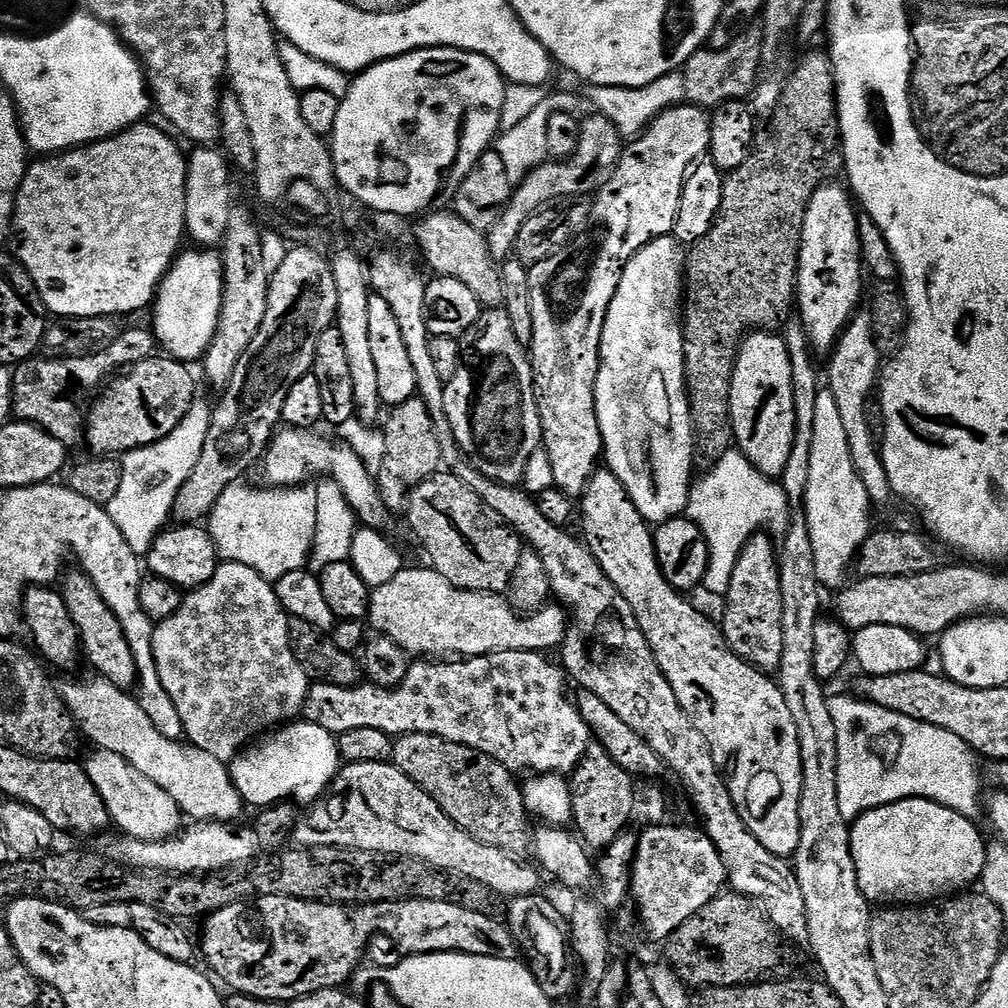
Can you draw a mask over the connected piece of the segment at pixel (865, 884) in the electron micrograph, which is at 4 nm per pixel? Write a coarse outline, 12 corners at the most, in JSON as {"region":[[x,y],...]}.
{"region":[[936,800],[851,825],[860,888],[939,902],[984,875],[976,820]]}

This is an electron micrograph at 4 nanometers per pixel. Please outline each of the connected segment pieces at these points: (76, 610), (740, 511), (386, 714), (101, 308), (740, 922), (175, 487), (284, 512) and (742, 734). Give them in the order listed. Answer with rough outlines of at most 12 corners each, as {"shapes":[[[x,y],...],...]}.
{"shapes":[[[82,570],[62,591],[83,657],[135,689],[134,650],[114,610]],[[739,450],[689,489],[708,540],[703,587],[727,595],[741,552],[790,497]],[[539,652],[420,658],[311,685],[327,732],[440,736],[572,774],[594,731]],[[162,129],[45,155],[18,259],[53,317],[155,301],[188,156]],[[714,897],[667,941],[689,989],[775,984],[785,937],[753,897]],[[200,398],[166,438],[123,453],[106,505],[117,526],[152,538],[191,478],[211,425]],[[315,487],[225,492],[209,532],[267,580],[309,563]],[[610,470],[582,539],[635,610],[770,854],[802,842],[800,720],[783,687],[664,576]]]}

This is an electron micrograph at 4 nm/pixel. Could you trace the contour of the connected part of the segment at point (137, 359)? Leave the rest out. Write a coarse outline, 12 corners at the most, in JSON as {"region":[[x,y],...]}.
{"region":[[147,327],[86,356],[15,369],[17,421],[66,446],[85,439],[89,405],[117,374],[149,359]]}

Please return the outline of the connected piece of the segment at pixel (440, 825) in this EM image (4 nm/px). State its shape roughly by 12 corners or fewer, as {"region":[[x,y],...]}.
{"region":[[392,762],[345,763],[301,848],[409,856],[489,893],[541,869],[457,826]]}

